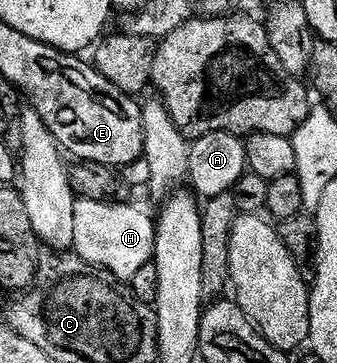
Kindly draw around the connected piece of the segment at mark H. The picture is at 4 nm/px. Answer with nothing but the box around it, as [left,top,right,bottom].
[73,198,156,281]

